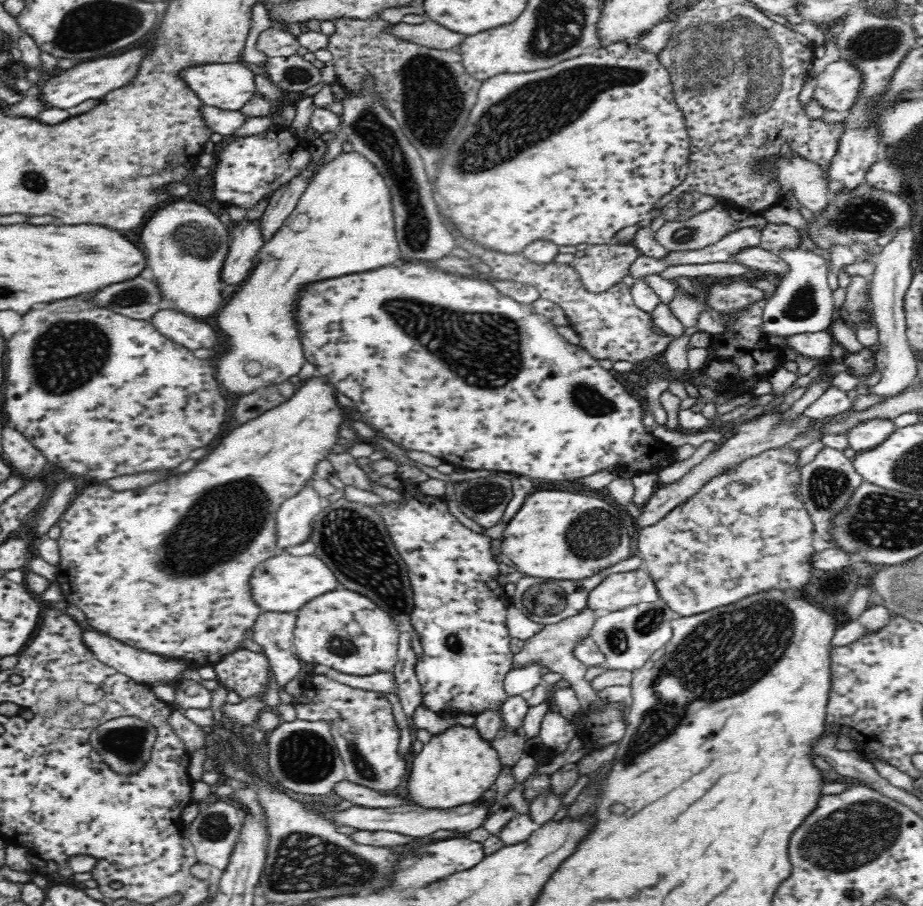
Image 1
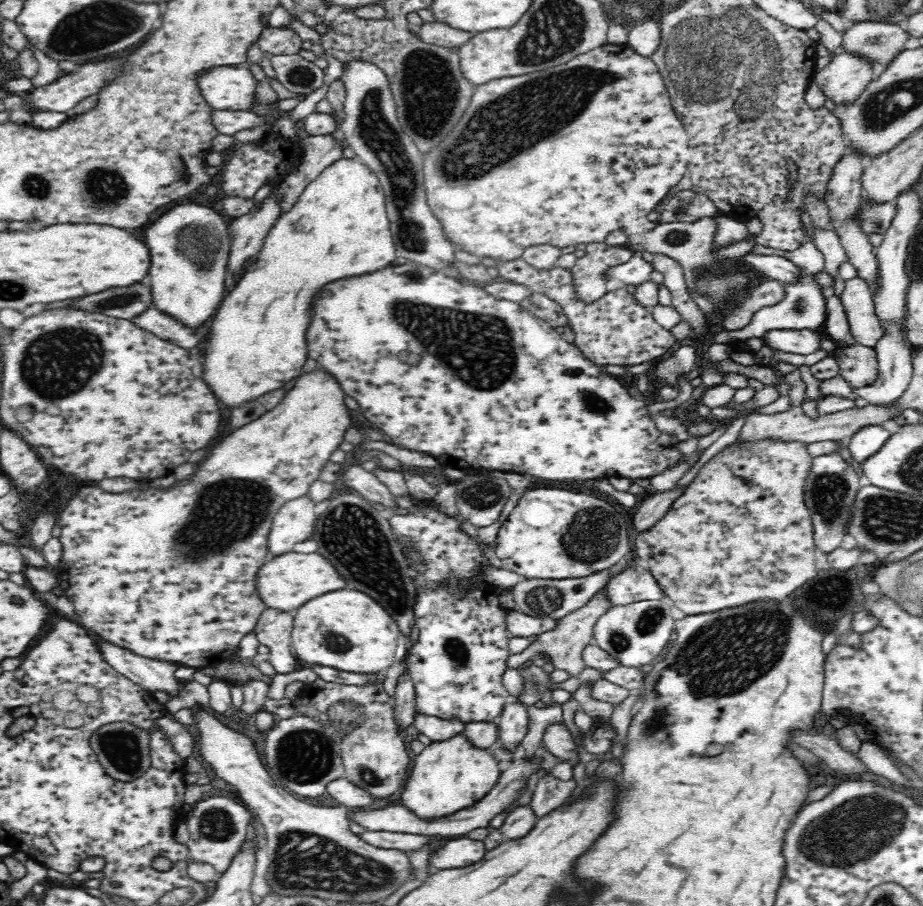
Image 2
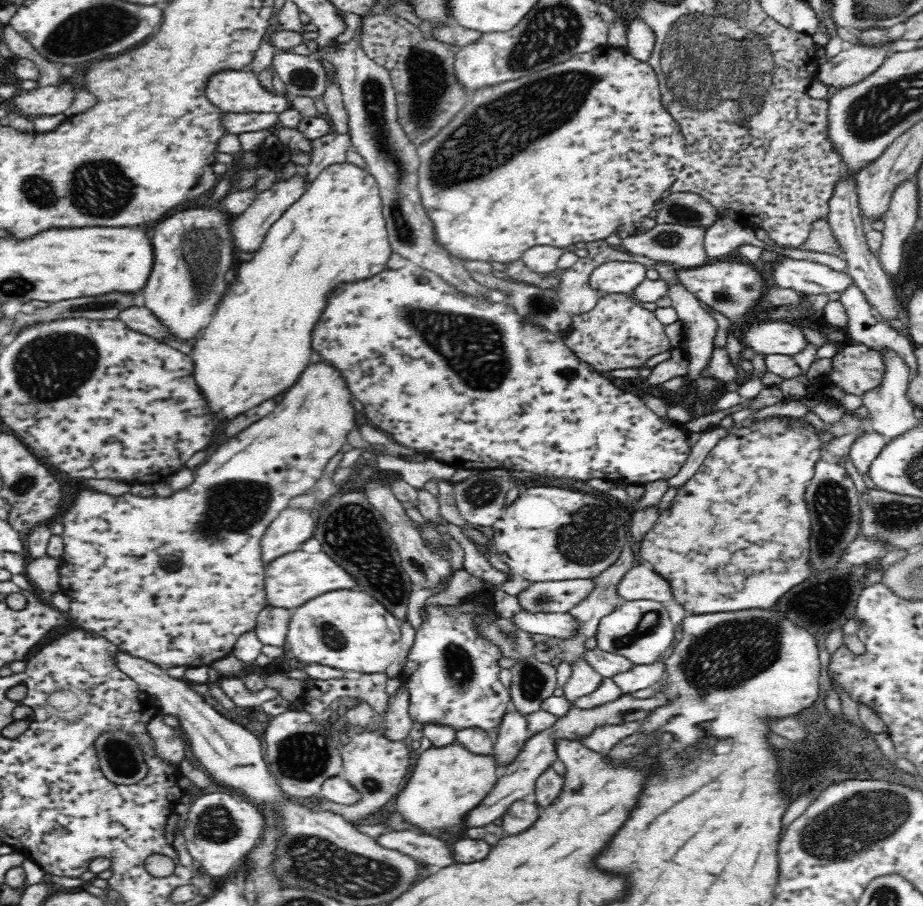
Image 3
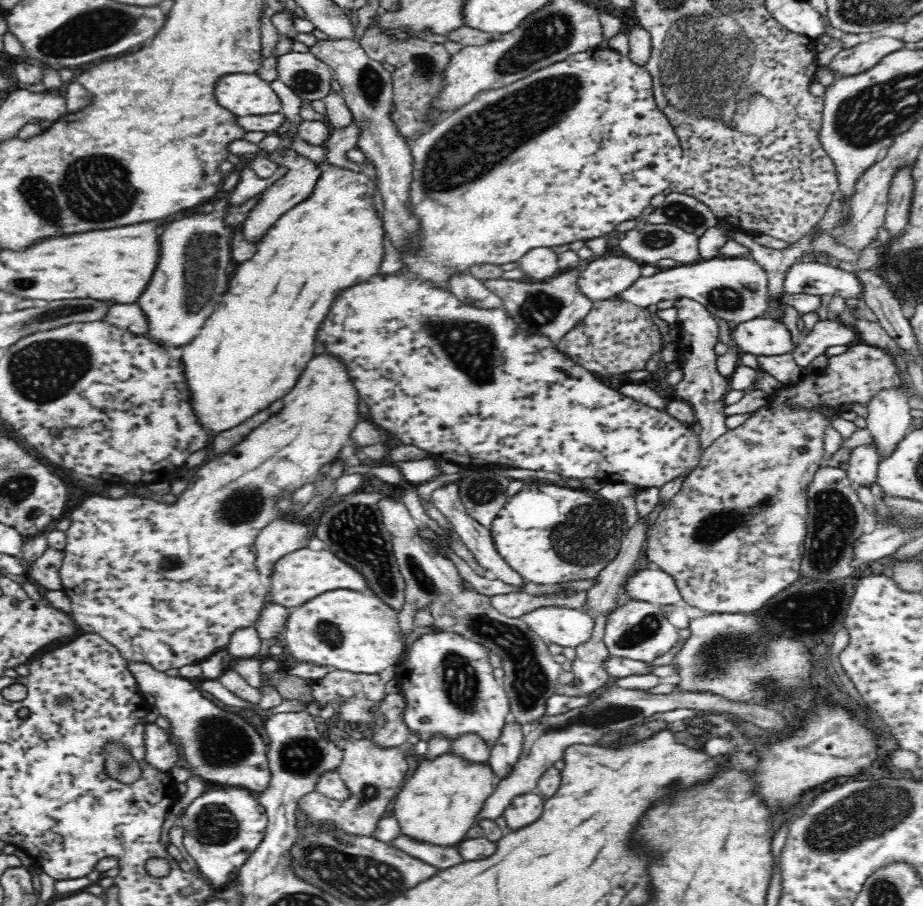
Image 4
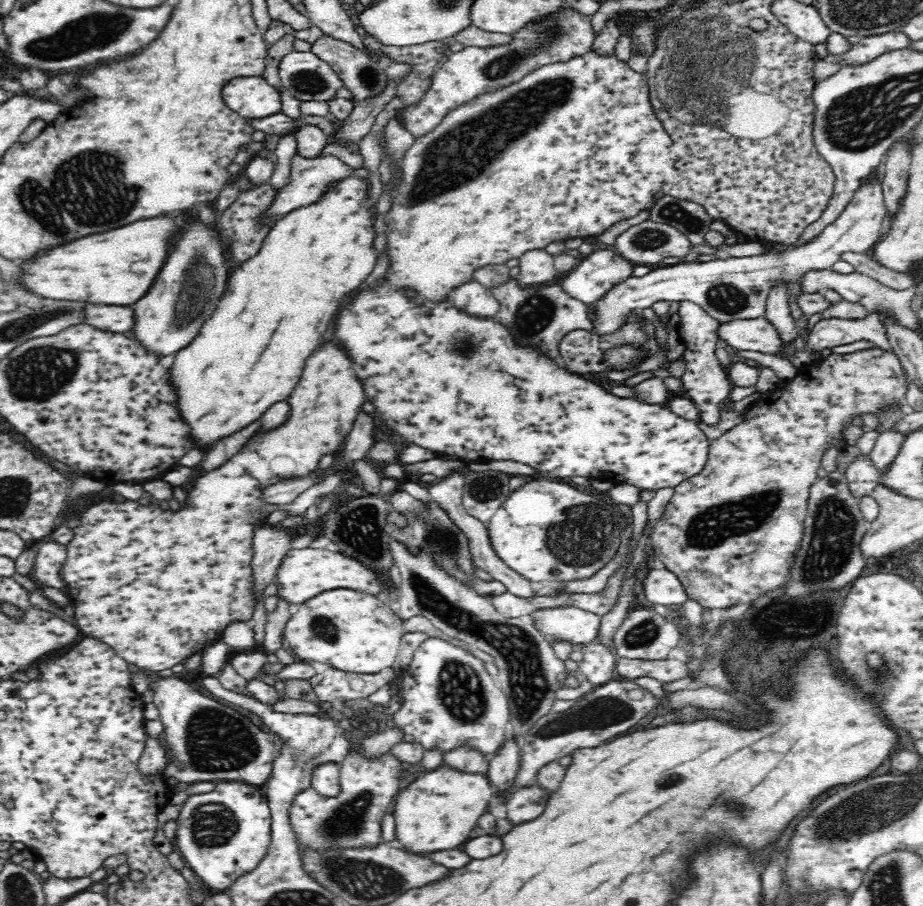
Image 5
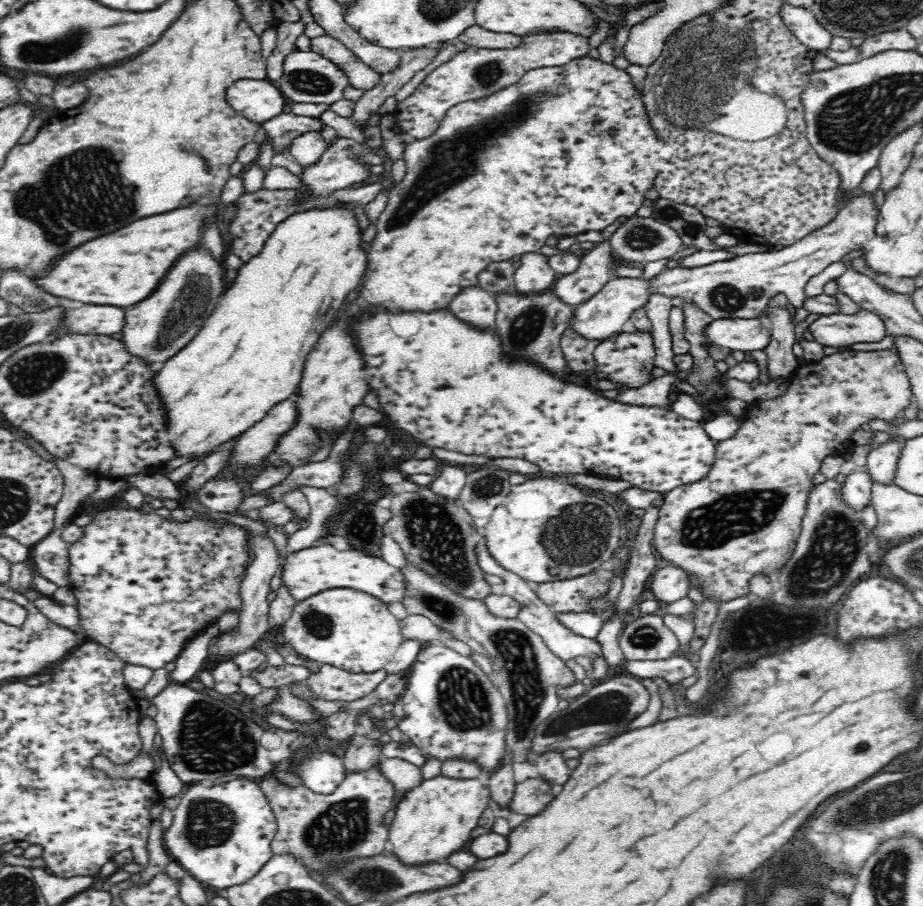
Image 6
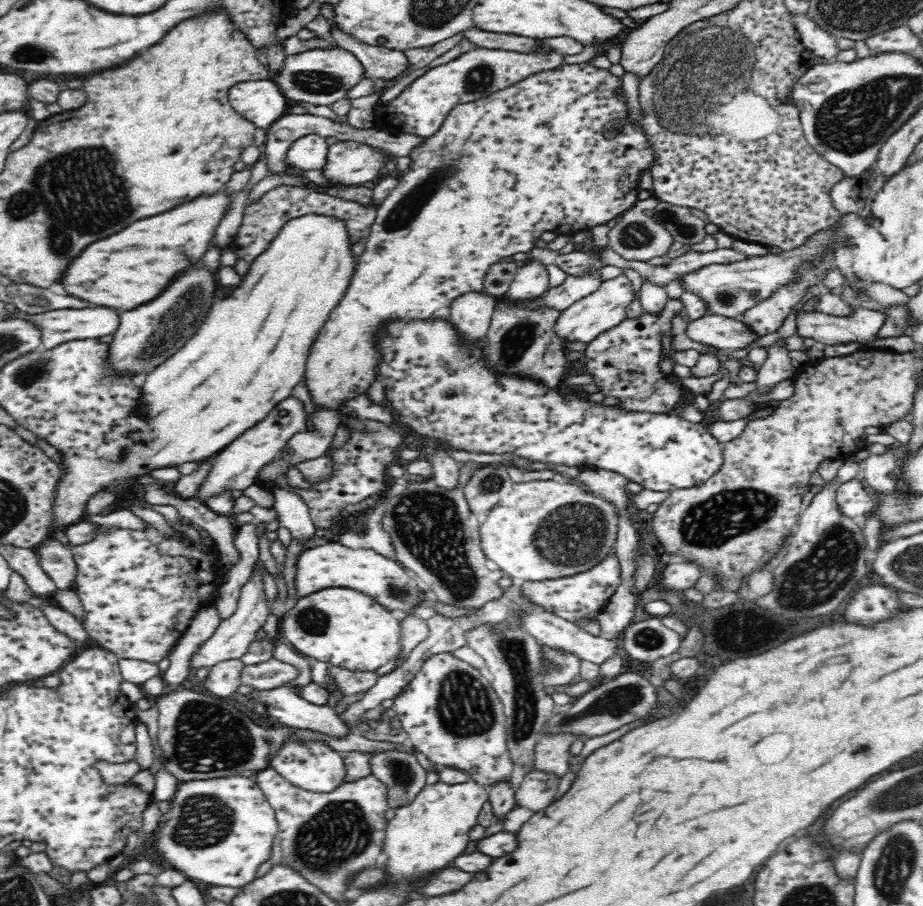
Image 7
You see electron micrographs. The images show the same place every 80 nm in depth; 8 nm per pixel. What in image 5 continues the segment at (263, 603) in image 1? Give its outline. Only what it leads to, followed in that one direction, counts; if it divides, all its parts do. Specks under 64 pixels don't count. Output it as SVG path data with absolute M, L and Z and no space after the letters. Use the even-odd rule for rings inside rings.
M310 546L303 549L290 549L280 562L274 580L277 586L276 596L288 601L293 609L314 598L316 594L334 590L334 588L350 588L350 590L360 590L368 594L380 594L386 588L384 582L382 580L378 582L378 576L372 570L360 566L358 560L342 556L338 552L315 549Z

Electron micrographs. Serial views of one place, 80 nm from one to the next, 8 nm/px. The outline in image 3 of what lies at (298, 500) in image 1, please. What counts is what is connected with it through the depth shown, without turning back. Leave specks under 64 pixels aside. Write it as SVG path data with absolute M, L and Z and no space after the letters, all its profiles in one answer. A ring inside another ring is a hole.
M286 506L268 526L261 540L264 564L279 556L298 551L298 546L313 537L317 521L312 508Z

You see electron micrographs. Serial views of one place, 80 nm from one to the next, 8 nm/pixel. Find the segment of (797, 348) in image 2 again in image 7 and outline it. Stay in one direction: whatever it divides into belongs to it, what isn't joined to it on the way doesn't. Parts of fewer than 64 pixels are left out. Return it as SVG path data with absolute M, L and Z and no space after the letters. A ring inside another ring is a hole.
M704 315L687 328L688 336L696 342L704 342L725 352L758 346L760 335L739 319Z

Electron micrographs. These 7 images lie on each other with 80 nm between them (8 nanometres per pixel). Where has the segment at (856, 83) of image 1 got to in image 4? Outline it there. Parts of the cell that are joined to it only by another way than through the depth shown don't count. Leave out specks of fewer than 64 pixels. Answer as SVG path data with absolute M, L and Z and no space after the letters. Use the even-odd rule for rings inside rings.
M874 38L852 48L843 48L838 54L834 54L824 69L834 74L834 78L851 77L870 70L887 54L902 49L904 44L903 40L894 38Z

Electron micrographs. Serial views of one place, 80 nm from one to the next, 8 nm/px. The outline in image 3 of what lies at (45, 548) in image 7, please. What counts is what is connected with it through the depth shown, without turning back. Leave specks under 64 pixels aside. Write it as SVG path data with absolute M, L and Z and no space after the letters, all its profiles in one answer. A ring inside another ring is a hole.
M43 557L29 560L25 566L25 575L39 593L42 591L58 592L61 590L59 568L62 566L60 558Z

